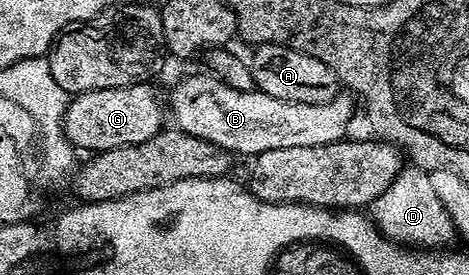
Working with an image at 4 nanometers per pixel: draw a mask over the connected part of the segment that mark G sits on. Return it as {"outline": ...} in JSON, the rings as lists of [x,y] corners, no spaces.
{"outline":[[[140,83],[126,85],[123,89],[102,89],[74,94],[67,106],[67,114],[63,117],[63,134],[76,150],[102,151],[122,145],[145,143],[145,139],[153,139],[153,135],[157,135],[164,125],[164,102],[163,105],[159,102],[151,83]]]}

